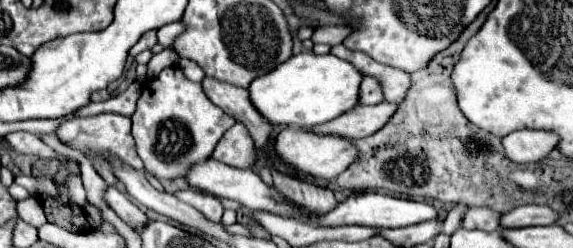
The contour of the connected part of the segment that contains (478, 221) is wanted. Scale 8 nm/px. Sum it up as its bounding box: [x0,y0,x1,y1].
[462,207,500,231]

